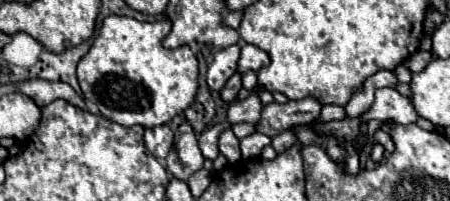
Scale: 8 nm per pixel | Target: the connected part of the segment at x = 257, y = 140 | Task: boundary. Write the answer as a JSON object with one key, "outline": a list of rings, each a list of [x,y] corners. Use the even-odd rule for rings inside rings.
{"outline":[[[253,133],[245,139],[241,139],[241,155],[243,159],[257,159],[261,155],[261,149],[271,145],[271,139],[263,133]]]}

